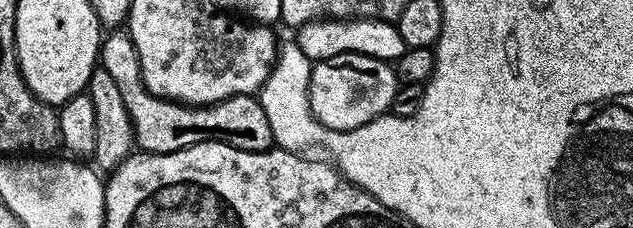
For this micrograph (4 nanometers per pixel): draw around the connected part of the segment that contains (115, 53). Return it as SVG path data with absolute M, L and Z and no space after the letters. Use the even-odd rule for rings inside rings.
M111 30L103 38L100 65L120 88L124 109L128 109L128 117L134 126L134 142L143 152L167 155L201 143L227 143L245 151L268 151L275 146L272 125L268 125L261 98L254 95L233 95L219 103L205 105L176 103L153 95L144 85L136 45L132 45L125 30Z

